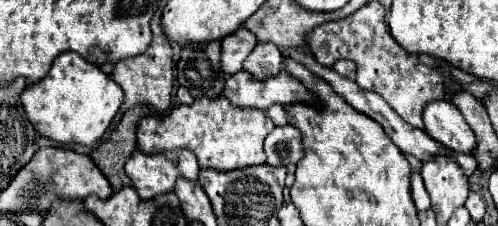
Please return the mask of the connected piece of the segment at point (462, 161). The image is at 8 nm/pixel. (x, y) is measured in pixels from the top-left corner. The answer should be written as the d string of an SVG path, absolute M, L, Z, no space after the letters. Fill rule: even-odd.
M453 153L453 159L461 165L461 169L463 169L463 173L465 173L467 177L471 177L471 175L475 173L475 169L477 169L477 161L475 161L475 157L471 157L471 155L463 155L463 153Z

